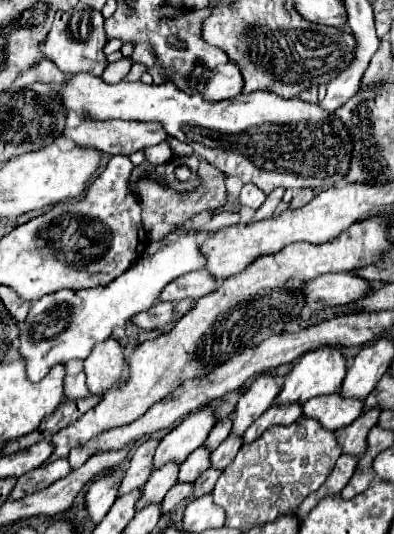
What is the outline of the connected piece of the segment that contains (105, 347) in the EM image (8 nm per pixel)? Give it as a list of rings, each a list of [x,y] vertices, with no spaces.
[[[114,337],[96,345],[84,363],[86,385],[92,395],[104,395],[112,387],[120,387],[124,381],[128,381],[128,361],[124,357],[124,347]]]

